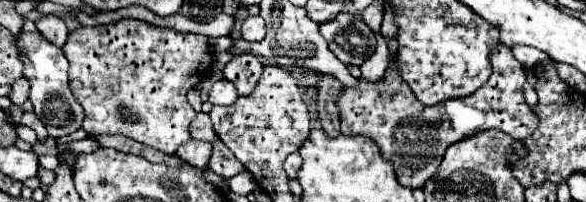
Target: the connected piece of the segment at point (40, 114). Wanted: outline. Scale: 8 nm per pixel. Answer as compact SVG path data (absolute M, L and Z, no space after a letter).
M25 22L23 36L17 38L17 44L19 44L19 50L23 52L23 64L25 64L23 76L27 76L31 80L29 98L33 102L33 112L47 126L49 136L59 138L59 136L79 130L83 124L85 112L83 112L81 104L75 100L75 96L71 94L69 80L67 80L69 62L67 62L63 50L57 48L55 44L47 42L35 28L35 22Z

